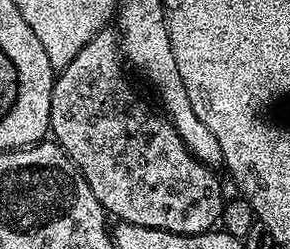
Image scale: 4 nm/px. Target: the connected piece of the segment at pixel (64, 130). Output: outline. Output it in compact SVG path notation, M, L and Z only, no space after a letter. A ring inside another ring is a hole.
M107 27L102 29L95 37L88 39L88 43L84 43L84 47L80 47L79 54L76 59L72 59L72 63L68 63L68 67L64 67L54 78L54 86L52 87L52 111L50 112L50 133L53 140L72 159L72 163L84 175L84 179L88 183L88 187L92 191L92 195L96 195L96 199L100 199L103 209L111 218L118 221L127 221L128 223L136 223L140 227L152 227L160 231L172 231L173 233L209 233L219 224L222 216L222 207L224 204L224 196L222 197L222 185L218 182L218 177L213 168L204 163L200 163L200 159L196 159L188 151L188 147L184 143L184 139L180 139L180 135L176 131L176 127L166 116L165 112L153 109L146 101L138 98L136 90L130 86L130 81L126 78L127 70L124 68L124 58L120 48L120 37L113 28Z

